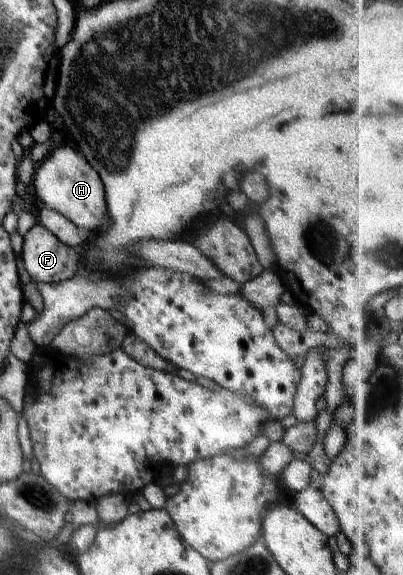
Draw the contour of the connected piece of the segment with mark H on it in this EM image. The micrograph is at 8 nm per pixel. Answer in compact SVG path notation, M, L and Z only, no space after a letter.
M70 147L52 150L41 163L35 165L30 187L39 205L56 210L84 231L94 231L107 219L106 194L98 172L84 159L79 151Z

